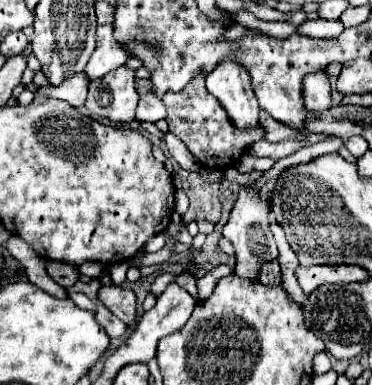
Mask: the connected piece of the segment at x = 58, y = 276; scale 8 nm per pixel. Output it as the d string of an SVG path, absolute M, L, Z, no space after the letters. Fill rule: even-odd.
M50 262L48 274L50 274L52 280L54 280L56 284L60 284L62 288L70 288L70 286L78 280L78 270L72 268L70 264L64 264L64 262Z

